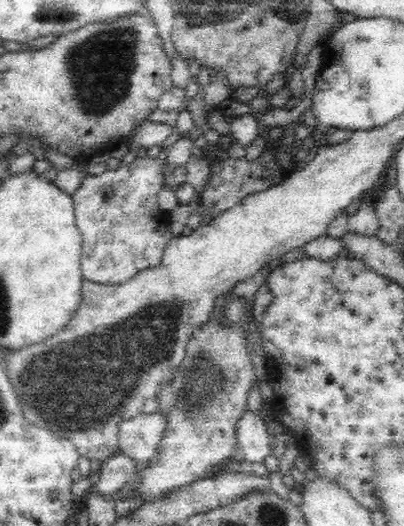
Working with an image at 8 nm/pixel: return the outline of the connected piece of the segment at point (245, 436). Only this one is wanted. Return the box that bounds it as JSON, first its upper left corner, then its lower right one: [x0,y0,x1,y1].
[237,411,272,464]

